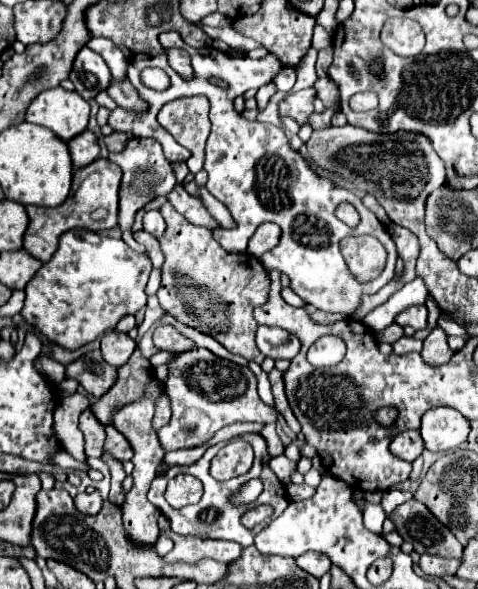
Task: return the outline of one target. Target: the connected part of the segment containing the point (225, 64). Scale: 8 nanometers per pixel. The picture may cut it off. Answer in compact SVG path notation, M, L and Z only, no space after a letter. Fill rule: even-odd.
M168 31L160 35L160 45L162 49L170 49L170 47L180 47L186 49L190 53L192 59L192 67L196 71L196 77L192 81L184 81L170 65L166 59L166 53L160 53L156 57L150 57L146 61L134 61L128 67L128 79L130 83L138 89L140 97L150 103L150 111L142 113L142 115L134 115L126 109L114 109L110 113L108 125L112 125L114 131L128 131L134 133L136 137L152 137L156 141L160 141L164 155L168 161L178 161L180 159L180 145L176 143L176 139L164 129L160 127L160 123L156 121L158 111L174 99L180 97L194 97L194 95L204 95L210 101L210 121L212 121L212 133L206 141L206 159L204 159L204 169L208 173L208 183L206 189L218 199L222 201L234 221L238 223L238 227L234 229L218 229L214 231L214 237L224 245L224 249L230 253L244 253L248 239L254 235L254 231L258 229L258 225L272 221L276 225L280 225L282 229L282 237L280 243L264 255L264 267L270 269L278 269L282 273L286 273L290 277L290 287L310 305L314 305L320 311L328 311L328 313L346 313L352 315L354 309L360 305L360 297L364 293L372 295L376 291L380 291L386 281L390 281L398 253L396 253L396 245L388 235L388 229L384 223L380 223L376 219L376 215L366 209L362 205L362 199L344 187L338 187L332 179L328 177L320 177L308 163L306 159L294 151L284 135L282 127L276 125L266 125L266 123L250 123L248 119L244 119L240 113L236 113L234 109L234 99L238 95L244 95L250 89L258 90L260 85L268 83L274 79L274 75L280 71L280 61L274 55L266 55L264 59L256 61L250 57L244 59L232 59L226 53L214 49L214 47L202 47L202 49L194 49L190 45L186 45L182 41L182 37L176 31ZM146 67L160 67L168 73L172 85L168 91L158 93L148 89L142 81L140 81L140 73ZM208 75L212 77L222 77L224 81L228 81L228 89L220 89L216 85L210 85ZM340 203L352 203L362 221L358 227L348 227L346 223L338 221L334 211ZM358 235L372 235L376 239L380 239L380 243L386 247L388 251L388 263L386 269L382 271L382 275L370 283L358 283L340 253L340 241L344 237L358 237Z

